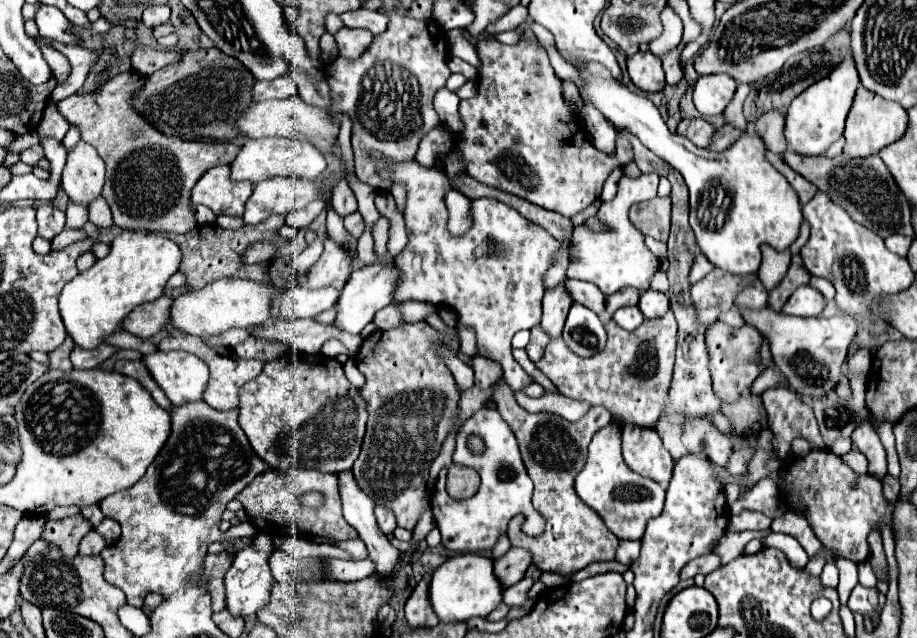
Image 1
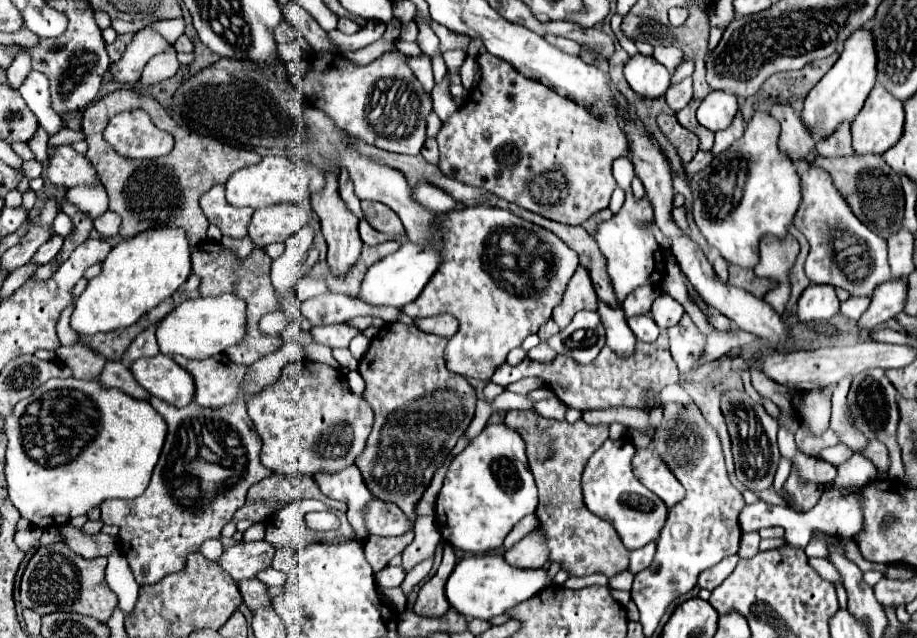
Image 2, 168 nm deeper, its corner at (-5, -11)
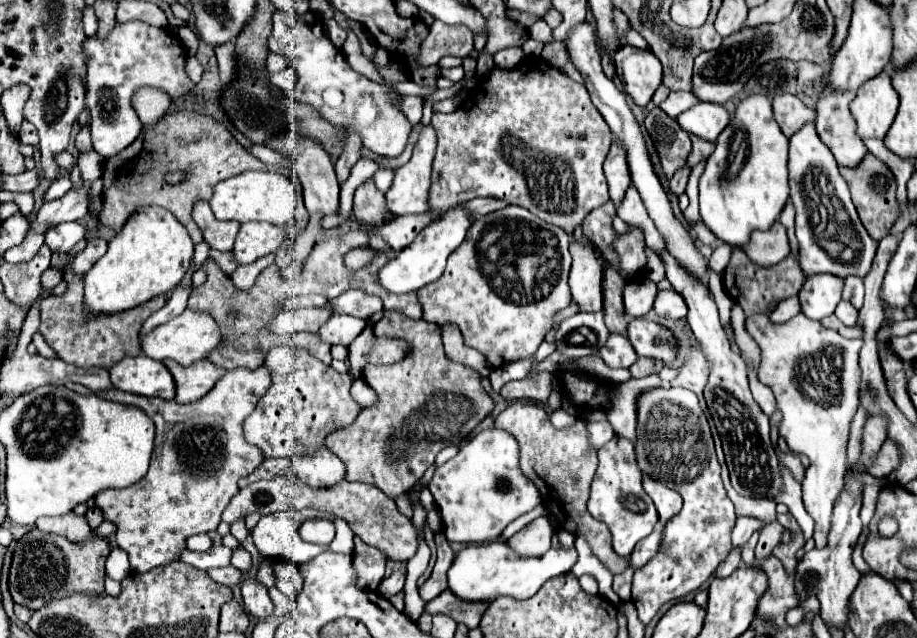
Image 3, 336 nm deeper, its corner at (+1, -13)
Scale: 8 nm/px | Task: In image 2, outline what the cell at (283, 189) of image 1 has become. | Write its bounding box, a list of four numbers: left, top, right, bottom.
[249,203,307,245]

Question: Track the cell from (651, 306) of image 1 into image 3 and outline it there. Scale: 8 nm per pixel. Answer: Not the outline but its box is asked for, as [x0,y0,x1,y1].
[653,289,687,319]

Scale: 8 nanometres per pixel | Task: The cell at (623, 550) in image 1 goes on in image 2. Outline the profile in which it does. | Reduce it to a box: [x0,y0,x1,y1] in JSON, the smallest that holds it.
[629,543,655,575]

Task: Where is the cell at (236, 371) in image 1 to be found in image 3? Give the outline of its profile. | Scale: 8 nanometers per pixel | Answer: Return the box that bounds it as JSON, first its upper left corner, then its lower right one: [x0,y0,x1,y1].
[163,359,225,403]

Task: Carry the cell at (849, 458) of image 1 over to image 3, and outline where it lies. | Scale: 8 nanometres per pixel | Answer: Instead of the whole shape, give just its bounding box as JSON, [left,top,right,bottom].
[867,441,901,477]

